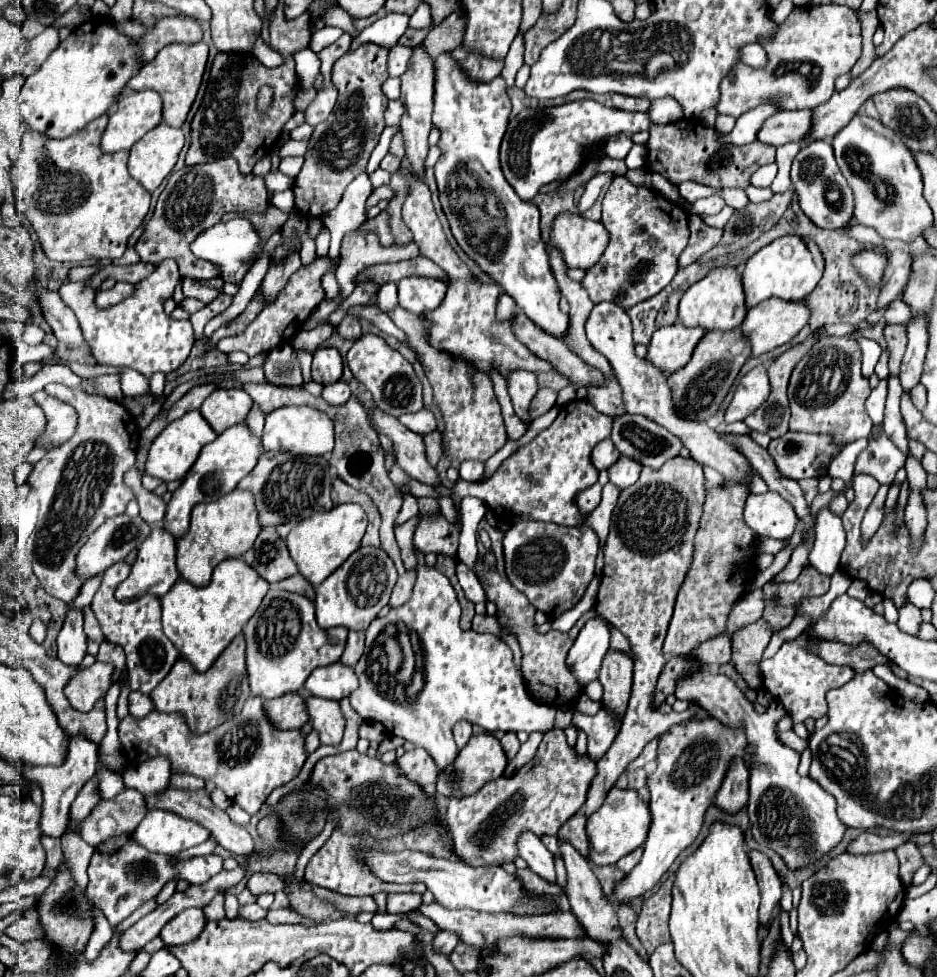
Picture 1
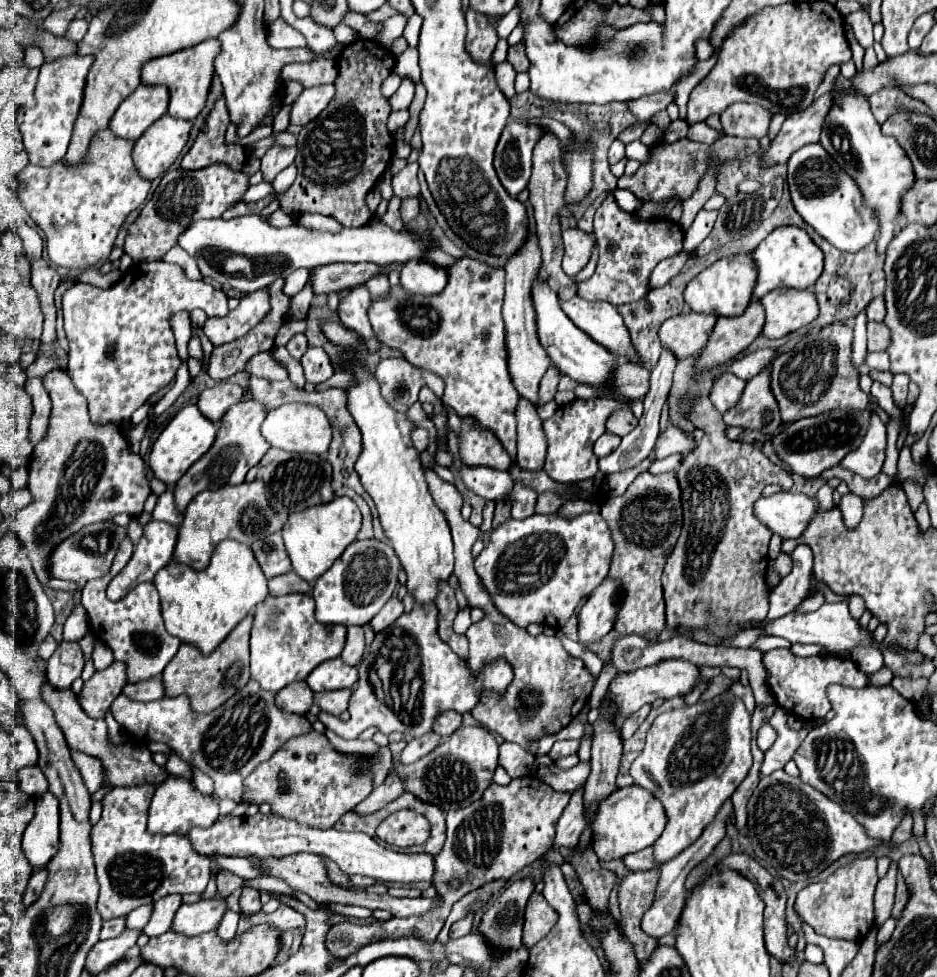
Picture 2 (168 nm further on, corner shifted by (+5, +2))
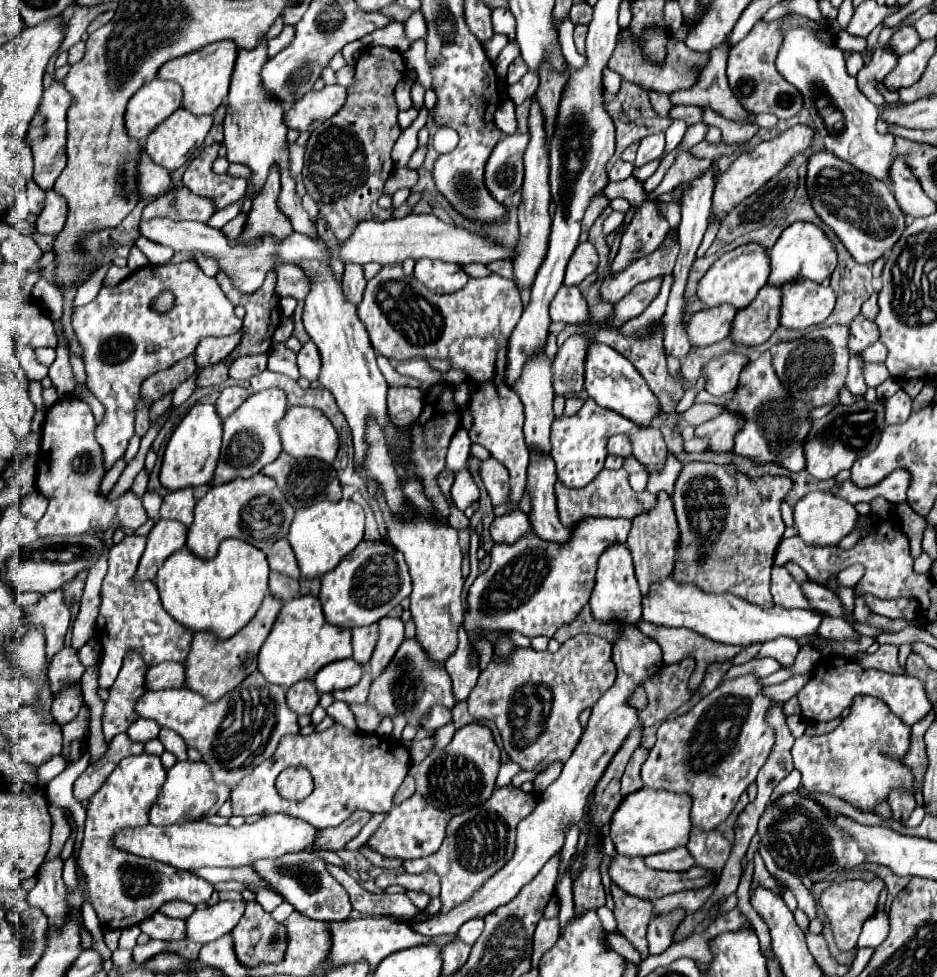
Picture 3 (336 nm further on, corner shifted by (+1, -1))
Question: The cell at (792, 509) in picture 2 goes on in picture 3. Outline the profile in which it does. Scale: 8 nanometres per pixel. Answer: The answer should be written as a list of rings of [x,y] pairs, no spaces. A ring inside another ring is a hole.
[[[812,491],[806,497],[802,497],[794,507],[794,521],[796,521],[794,525],[798,529],[798,535],[804,539],[804,543],[812,543],[812,545],[816,543],[836,545],[842,537],[846,537],[856,529],[858,519],[860,513],[856,511],[856,507],[846,499],[840,499],[832,491]]]

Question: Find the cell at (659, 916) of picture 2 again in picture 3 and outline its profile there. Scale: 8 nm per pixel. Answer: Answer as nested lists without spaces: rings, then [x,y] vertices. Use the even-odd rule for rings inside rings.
[[[676,909],[670,915],[658,915],[652,917],[648,925],[648,945],[650,955],[660,955],[672,945],[672,933],[676,931],[678,923],[682,921],[682,911]]]

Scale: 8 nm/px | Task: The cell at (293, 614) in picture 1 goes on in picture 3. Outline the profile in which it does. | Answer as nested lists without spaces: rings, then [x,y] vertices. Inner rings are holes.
[[[304,595],[284,603],[266,643],[260,649],[258,671],[264,675],[268,683],[288,689],[302,679],[312,679],[324,665],[346,659],[350,655],[352,655],[350,629],[328,623],[324,619],[318,597]]]

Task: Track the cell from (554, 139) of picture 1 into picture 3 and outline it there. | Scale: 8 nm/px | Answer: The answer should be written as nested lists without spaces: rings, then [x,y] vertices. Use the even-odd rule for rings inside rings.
[[[528,133],[504,135],[486,161],[484,185],[498,203],[504,203],[522,187],[524,147],[528,147]]]

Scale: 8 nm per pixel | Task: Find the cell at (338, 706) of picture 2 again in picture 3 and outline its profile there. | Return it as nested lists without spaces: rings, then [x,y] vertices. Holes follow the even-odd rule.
[[[364,671],[364,675],[362,675],[362,679],[360,679],[358,685],[348,687],[348,689],[344,689],[344,691],[334,691],[332,695],[334,695],[336,701],[344,701],[344,703],[348,703],[348,705],[350,705],[350,703],[364,703],[366,697],[368,697],[370,683],[372,683],[372,675],[370,675],[370,671]]]

